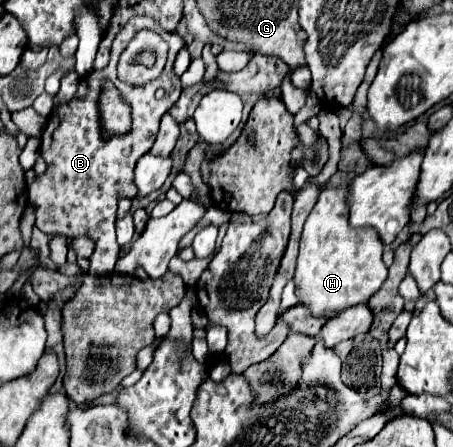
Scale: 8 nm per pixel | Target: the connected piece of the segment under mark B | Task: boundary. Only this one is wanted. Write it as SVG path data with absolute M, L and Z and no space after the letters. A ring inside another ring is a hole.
M133 17L115 37L109 65L103 71L93 71L91 75L81 79L75 97L67 105L57 107L55 113L51 113L49 123L41 135L41 157L47 161L47 171L39 175L35 183L29 187L29 203L35 205L35 215L37 215L35 227L39 227L49 235L89 237L91 241L95 241L95 251L89 257L89 271L87 271L91 277L109 275L119 259L121 249L115 241L117 203L123 197L135 197L137 187L133 183L133 167L137 159L151 149L161 117L181 95L179 77L173 73L173 61L181 47L183 47L183 39L177 33L169 33L161 29L149 17ZM141 29L151 29L159 33L171 45L169 45L169 59L163 73L155 81L149 81L147 85L133 87L117 79L117 63L127 43ZM103 81L111 81L121 91L121 95L127 99L131 107L131 119L133 119L131 131L125 135L109 137L107 145L97 117L97 97L101 95ZM159 87L165 89L163 99L155 99L155 91Z

